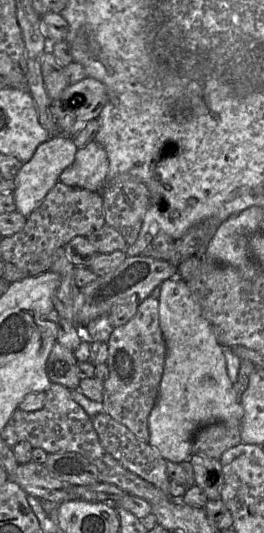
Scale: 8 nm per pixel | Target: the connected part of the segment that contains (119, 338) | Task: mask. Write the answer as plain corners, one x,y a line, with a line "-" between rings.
151,296
142,301
130,321
113,329
107,345
109,376
103,382
104,410
114,420
127,427
137,439
148,444
150,439
148,418
157,399
166,357
166,344
159,325
159,301

